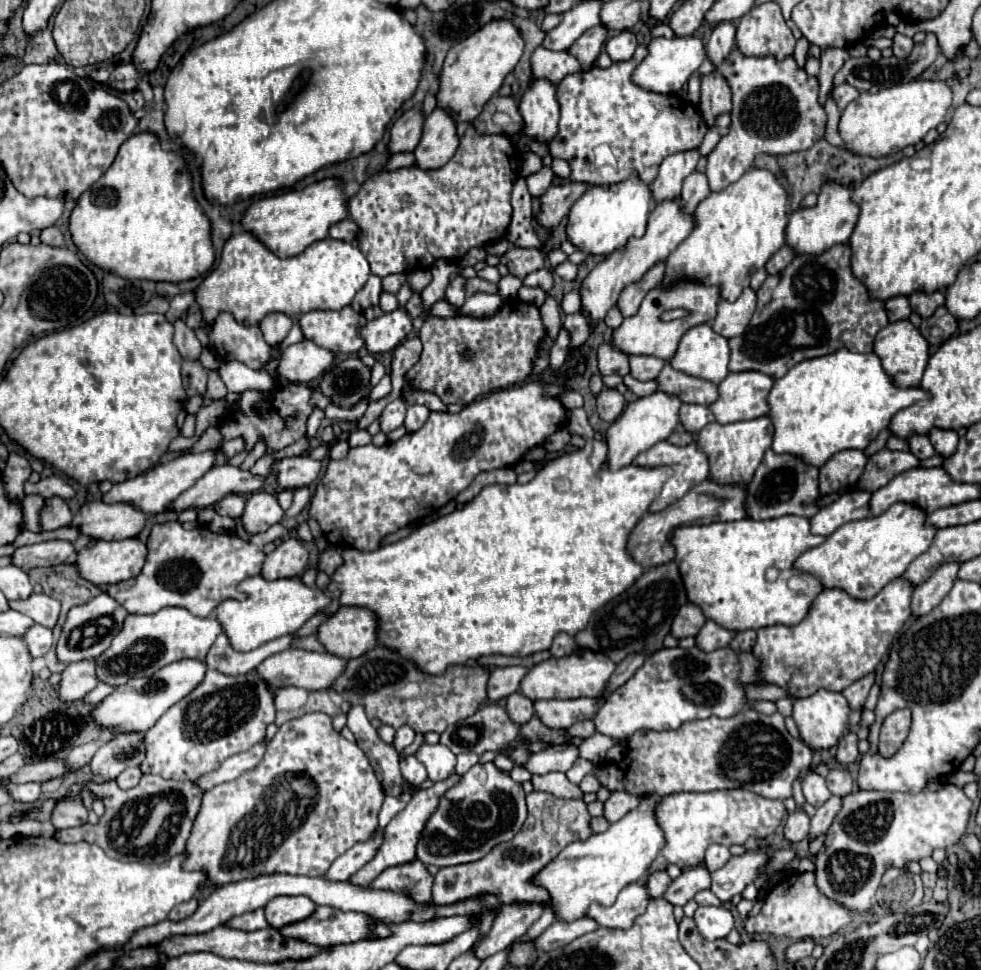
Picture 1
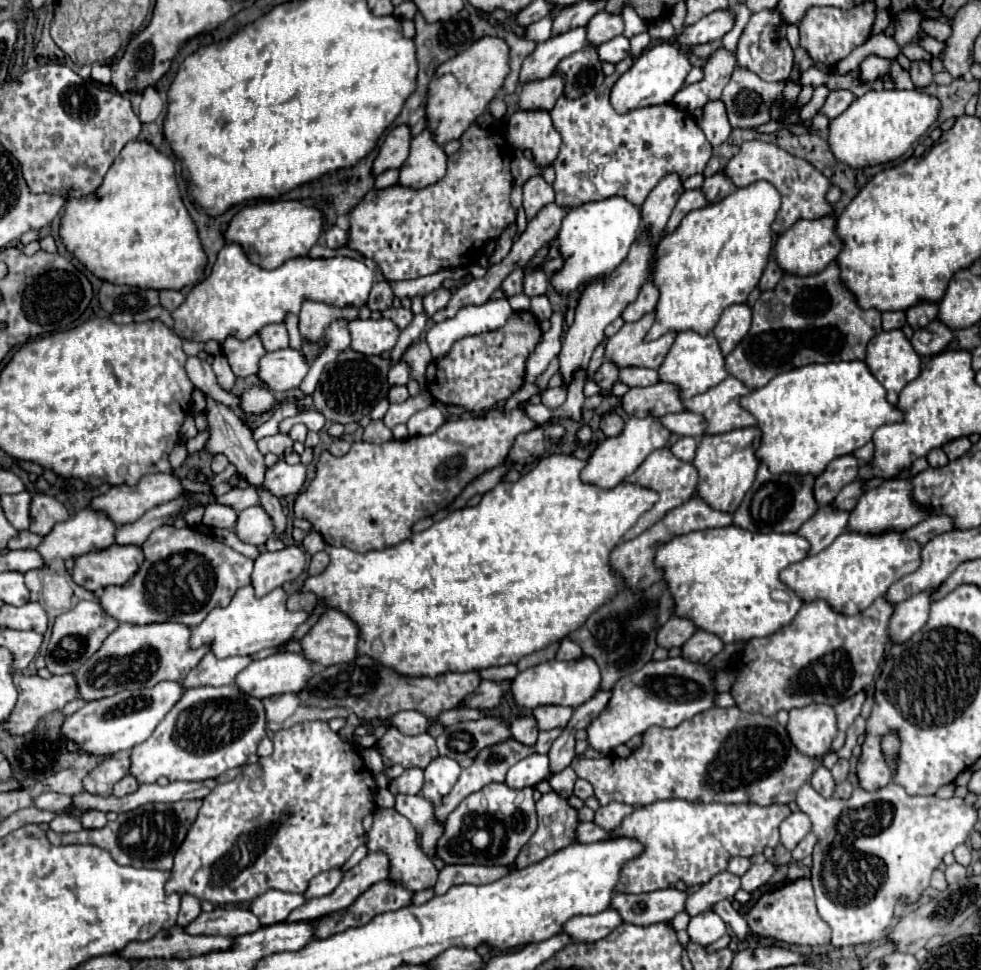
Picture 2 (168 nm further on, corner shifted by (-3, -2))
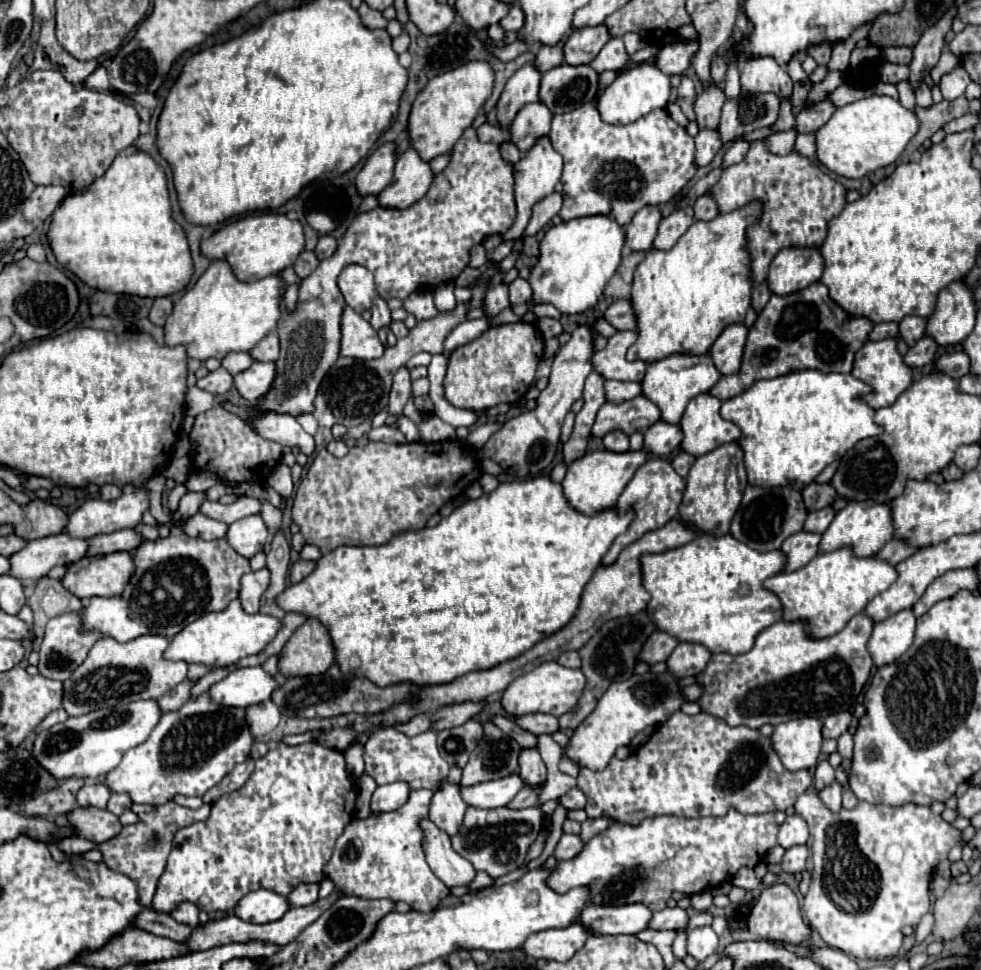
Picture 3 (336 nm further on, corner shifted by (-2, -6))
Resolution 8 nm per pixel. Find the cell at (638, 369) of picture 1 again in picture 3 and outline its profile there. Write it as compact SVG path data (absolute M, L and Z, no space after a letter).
M607 380L605 382L605 398L607 402L619 404L625 400L633 400L641 394L639 382L619 382L619 380Z

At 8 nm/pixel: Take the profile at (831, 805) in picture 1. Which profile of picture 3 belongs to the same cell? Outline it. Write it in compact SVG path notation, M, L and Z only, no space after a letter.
M791 846L785 850L785 856L781 860L783 872L795 874L805 870L805 860L807 860L807 846Z

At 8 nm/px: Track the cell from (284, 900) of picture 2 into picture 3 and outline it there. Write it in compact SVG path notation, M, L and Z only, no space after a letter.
M255 890L237 902L235 916L245 922L263 924L281 918L285 910L289 910L285 896L273 894L271 890Z

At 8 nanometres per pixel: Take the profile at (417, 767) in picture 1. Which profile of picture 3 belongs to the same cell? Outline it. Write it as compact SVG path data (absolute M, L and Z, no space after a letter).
M403 782L377 786L371 796L371 812L393 812L405 804L405 798L409 798L409 786L405 786Z

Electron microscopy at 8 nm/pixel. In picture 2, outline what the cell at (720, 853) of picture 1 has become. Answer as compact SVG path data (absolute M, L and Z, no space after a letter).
M734 856L734 858L730 858L730 862L728 862L728 872L732 872L732 874L738 874L738 876L742 876L748 868L750 868L752 864L750 864L750 860L748 858L740 858L740 856Z

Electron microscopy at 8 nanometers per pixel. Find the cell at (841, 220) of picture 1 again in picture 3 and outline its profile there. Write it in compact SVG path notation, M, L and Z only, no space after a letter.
M785 248L781 250L767 274L771 294L789 296L817 282L823 274L823 256L815 248Z

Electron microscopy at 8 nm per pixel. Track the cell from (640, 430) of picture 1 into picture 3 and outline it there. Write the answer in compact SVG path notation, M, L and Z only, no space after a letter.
M597 450L597 452L585 454L583 458L579 458L577 462L573 462L567 468L567 474L561 482L563 494L567 502L571 504L571 508L575 508L581 514L593 516L601 510L609 510L617 504L621 490L627 486L637 466L641 466L645 460L647 460L647 454L643 450L641 452L623 452L623 454L609 452L609 450Z

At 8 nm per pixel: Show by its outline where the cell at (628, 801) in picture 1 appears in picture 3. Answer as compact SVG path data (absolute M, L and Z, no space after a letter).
M595 818L595 820L585 820L583 824L581 824L581 832L579 832L579 838L583 840L583 842L589 842L593 836L597 836L597 834L601 834L607 826L609 826L611 822L607 820L607 818Z

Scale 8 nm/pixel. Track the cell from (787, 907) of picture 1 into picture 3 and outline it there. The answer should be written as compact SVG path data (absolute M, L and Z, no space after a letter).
M771 884L761 892L757 904L749 914L749 932L755 938L773 938L789 944L801 944L809 938L811 928L803 920L797 894L793 894L787 884Z

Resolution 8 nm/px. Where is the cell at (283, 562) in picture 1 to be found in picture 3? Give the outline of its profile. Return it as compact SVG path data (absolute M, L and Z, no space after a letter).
M267 568L257 570L257 572L249 572L241 578L239 600L241 600L241 606L247 614L257 614L259 598L267 590L267 586L269 586L269 570Z

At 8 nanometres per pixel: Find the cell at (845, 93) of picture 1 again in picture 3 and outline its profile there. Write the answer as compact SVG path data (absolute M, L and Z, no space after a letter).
M823 100L815 106L805 106L799 114L797 114L797 122L795 122L795 128L797 128L797 134L807 134L807 132L817 132L829 118L831 114L835 112L835 106L829 102L829 100Z

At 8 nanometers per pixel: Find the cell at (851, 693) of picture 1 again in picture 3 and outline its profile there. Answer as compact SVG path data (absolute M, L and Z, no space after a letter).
M839 712L839 714L831 714L823 720L823 738L839 738L851 722L851 714L849 712Z

